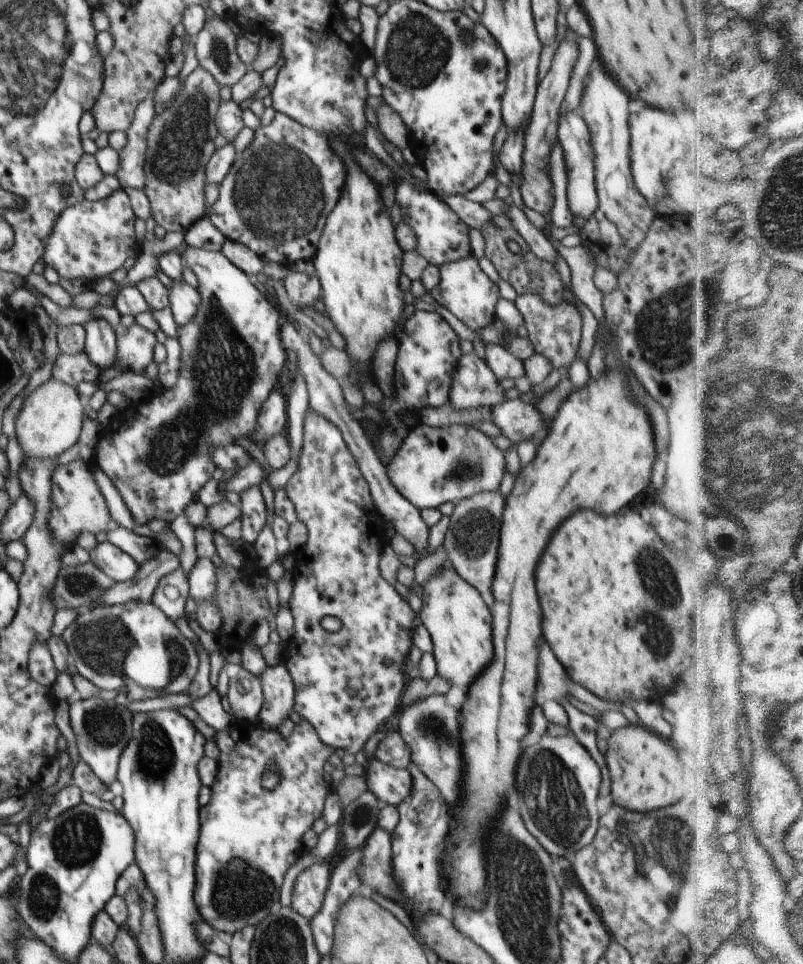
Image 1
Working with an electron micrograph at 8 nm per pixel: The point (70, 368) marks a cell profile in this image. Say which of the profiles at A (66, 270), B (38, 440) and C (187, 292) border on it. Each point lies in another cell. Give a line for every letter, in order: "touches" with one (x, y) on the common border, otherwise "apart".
A: apart
B: touches (63, 381)
C: apart

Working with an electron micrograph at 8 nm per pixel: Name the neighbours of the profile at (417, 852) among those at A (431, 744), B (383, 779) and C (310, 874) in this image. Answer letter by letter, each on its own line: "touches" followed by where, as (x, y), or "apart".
A: touches (432, 782)
B: touches (410, 788)
C: apart

